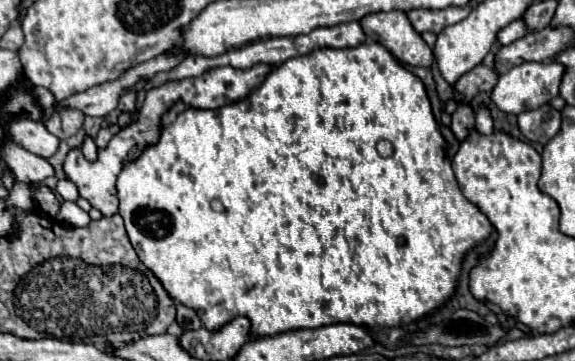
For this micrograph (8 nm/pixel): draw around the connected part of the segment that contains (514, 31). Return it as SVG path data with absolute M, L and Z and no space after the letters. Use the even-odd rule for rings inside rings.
M517 19L517 21L509 23L505 29L501 29L501 31L497 33L497 41L499 41L501 45L509 45L509 43L513 43L515 39L523 37L527 31L529 31L529 29L527 29L525 21L523 21L523 19Z

